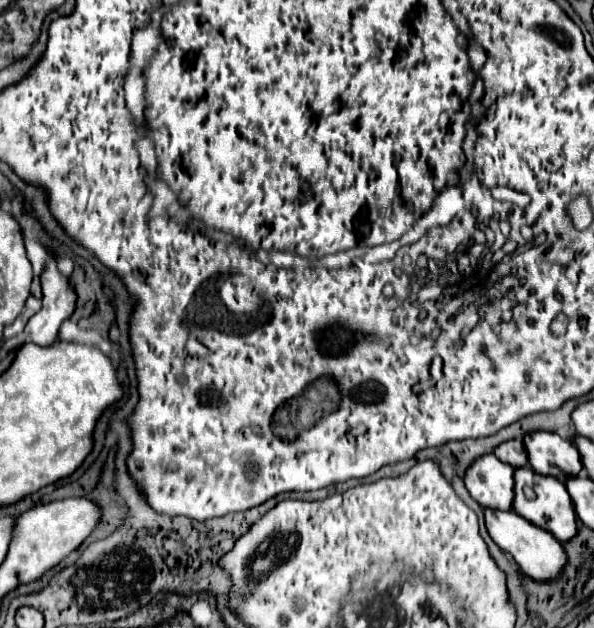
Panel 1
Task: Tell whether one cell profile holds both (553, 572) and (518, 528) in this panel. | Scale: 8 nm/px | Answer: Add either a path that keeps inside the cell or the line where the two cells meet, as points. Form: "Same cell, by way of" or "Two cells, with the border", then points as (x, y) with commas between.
Same cell, by way of (533, 545)

